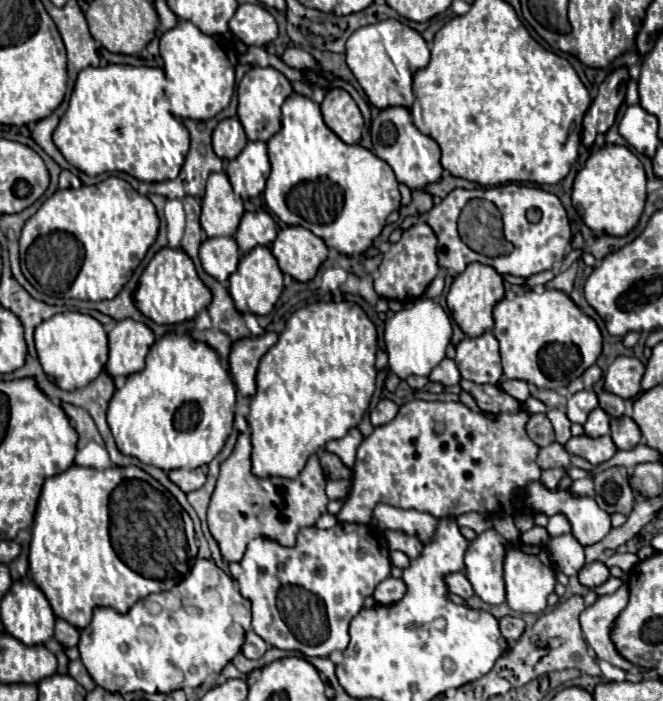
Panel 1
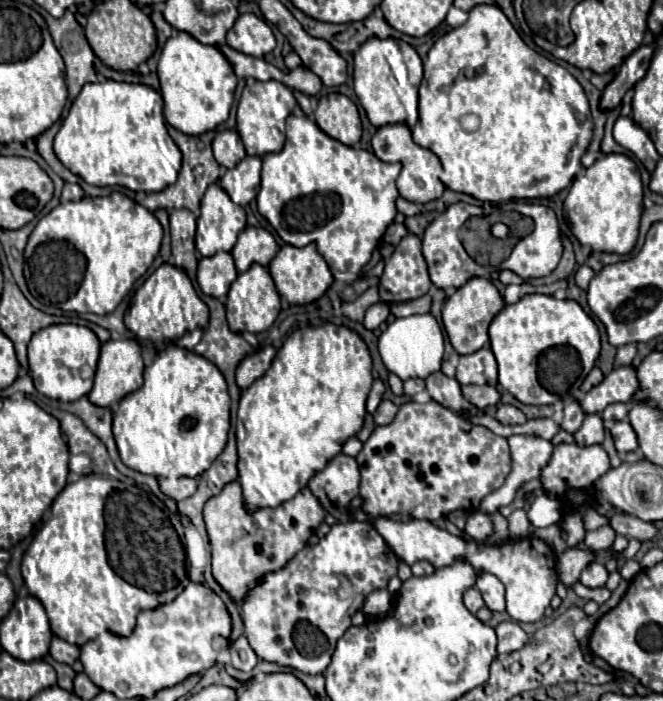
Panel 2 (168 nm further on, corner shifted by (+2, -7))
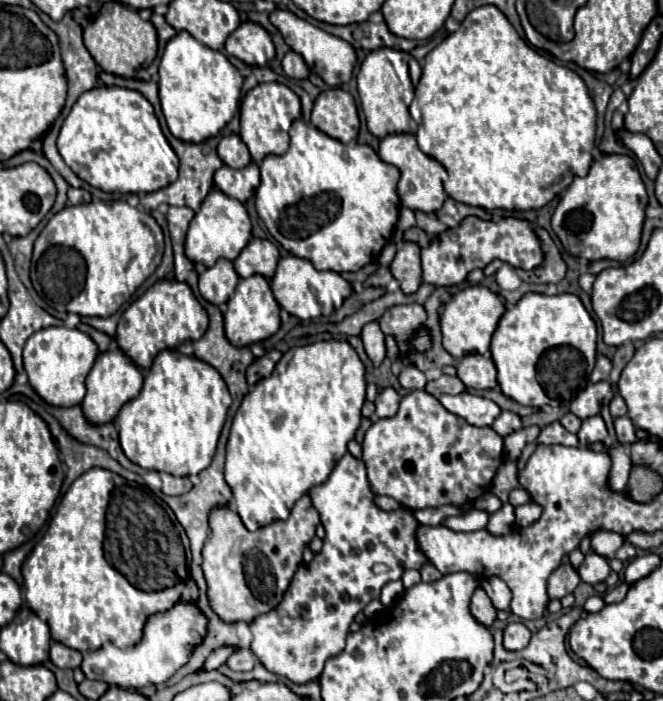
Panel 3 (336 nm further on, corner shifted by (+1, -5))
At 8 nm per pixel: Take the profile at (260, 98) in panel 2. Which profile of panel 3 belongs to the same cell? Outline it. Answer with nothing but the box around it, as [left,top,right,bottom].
[241,83,301,163]

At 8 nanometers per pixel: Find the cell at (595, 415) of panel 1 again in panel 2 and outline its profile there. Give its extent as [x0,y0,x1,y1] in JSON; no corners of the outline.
[574,415,604,445]

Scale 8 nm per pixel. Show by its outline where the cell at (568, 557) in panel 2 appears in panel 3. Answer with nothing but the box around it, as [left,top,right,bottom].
[547,565,581,601]

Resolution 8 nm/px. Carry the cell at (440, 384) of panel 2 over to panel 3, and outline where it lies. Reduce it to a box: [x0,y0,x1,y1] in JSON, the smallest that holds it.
[439,393,501,427]

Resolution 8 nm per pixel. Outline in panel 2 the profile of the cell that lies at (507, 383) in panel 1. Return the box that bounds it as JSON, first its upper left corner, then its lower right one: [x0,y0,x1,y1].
[462,385,500,409]

